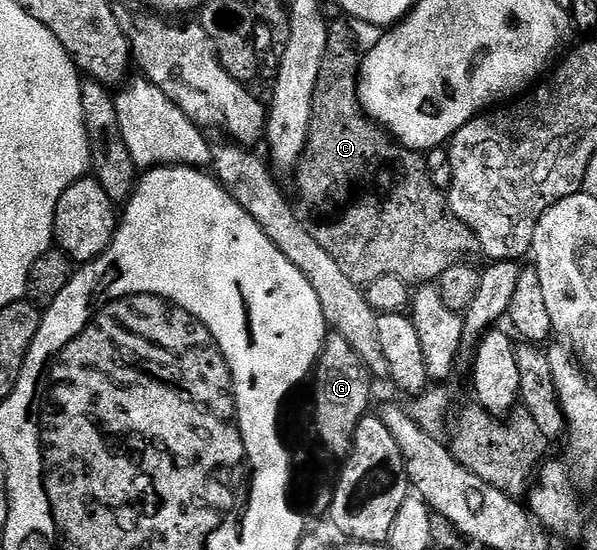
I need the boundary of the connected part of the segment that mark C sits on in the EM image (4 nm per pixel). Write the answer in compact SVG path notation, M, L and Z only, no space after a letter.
M333 21L330 26L328 55L322 60L322 72L314 92L308 146L295 171L296 186L300 189L299 213L310 219L314 240L342 264L342 272L357 284L373 282L378 276L398 276L409 284L435 283L446 268L468 262L471 254L477 253L476 237L465 222L446 209L445 191L434 188L426 172L424 154L396 141L364 111L360 103L362 58L359 53L356 55L349 23L344 22Z

